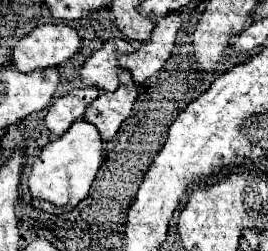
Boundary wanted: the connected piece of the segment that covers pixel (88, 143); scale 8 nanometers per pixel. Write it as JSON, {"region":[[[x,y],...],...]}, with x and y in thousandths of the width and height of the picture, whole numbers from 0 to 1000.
{"region":[[[310,474],[280,482],[243,538],[228,538],[198,570],[175,570],[175,594],[160,594],[131,633],[108,697],[116,817],[138,841],[190,857],[228,857],[235,841],[280,833],[287,809],[325,785],[377,649],[384,649],[384,562],[362,514]]]}

